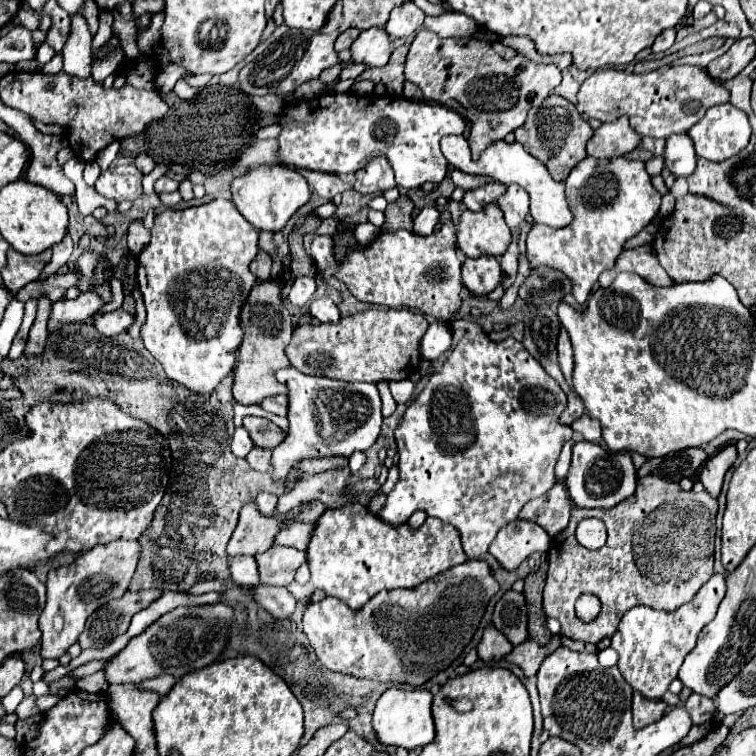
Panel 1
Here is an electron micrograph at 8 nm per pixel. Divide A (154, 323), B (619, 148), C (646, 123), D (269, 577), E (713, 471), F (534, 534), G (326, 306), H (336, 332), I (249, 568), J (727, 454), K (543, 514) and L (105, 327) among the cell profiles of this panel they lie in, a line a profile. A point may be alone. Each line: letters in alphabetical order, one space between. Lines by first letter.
A
B
C
D
E J
F
G
H
I
K
L

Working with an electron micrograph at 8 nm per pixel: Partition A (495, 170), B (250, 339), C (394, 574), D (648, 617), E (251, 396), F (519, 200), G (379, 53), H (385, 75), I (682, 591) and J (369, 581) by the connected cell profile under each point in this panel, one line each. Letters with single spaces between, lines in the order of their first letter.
A
B E
C J
D
F
G
H
I

